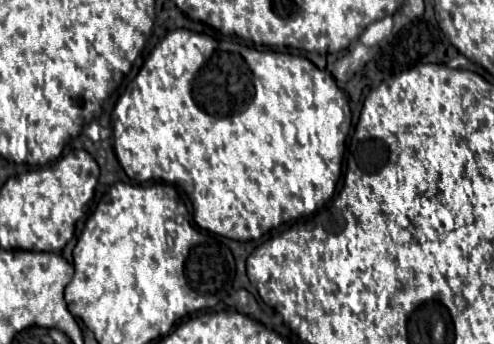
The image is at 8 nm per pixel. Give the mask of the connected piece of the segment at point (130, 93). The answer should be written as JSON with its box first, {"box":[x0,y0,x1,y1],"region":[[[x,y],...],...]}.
{"box":[111,29,351,241],"region":[[[177,29],[153,49],[117,101],[111,123],[115,154],[131,179],[181,185],[193,201],[193,219],[201,229],[251,241],[289,221],[311,217],[334,197],[351,111],[335,79],[305,57],[257,51],[241,43],[227,45],[203,33]]]}

